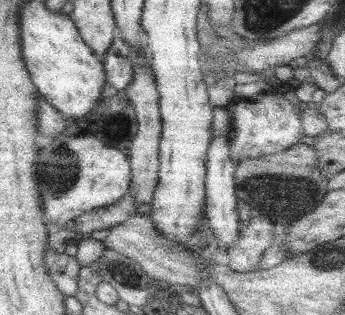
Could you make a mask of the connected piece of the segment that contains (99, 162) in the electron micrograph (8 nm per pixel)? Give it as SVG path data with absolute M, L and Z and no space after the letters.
M93 136L55 140L47 148L41 148L39 158L37 176L39 198L43 202L43 222L47 224L47 250L63 254L67 244L77 246L79 234L73 230L75 218L107 208L131 190L131 166L127 154L117 148L107 148Z

